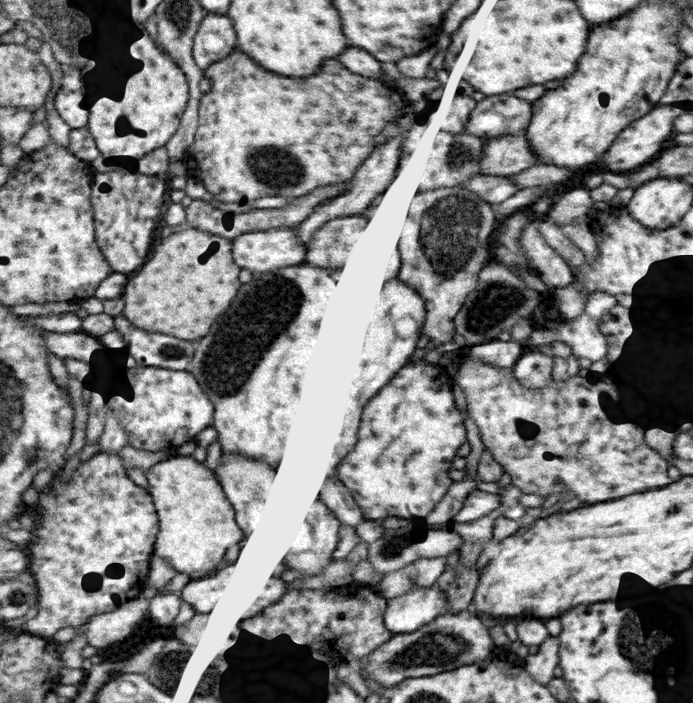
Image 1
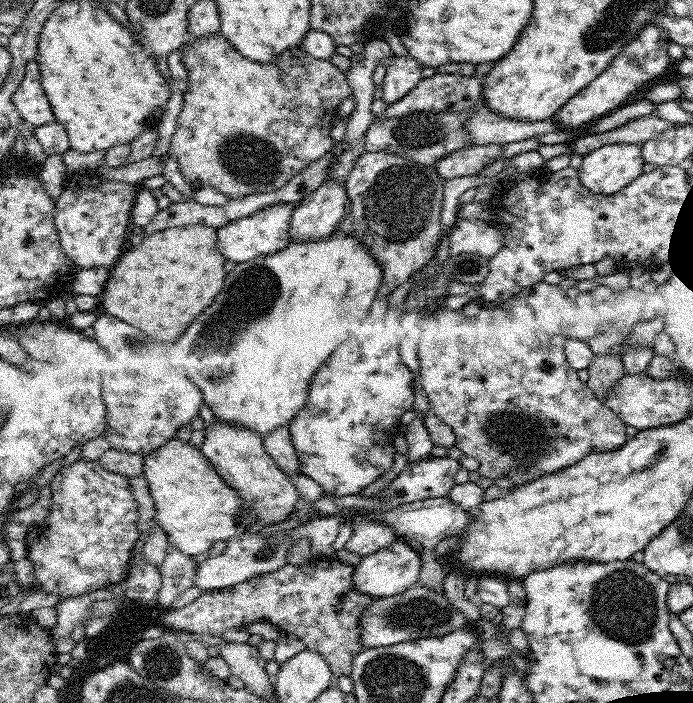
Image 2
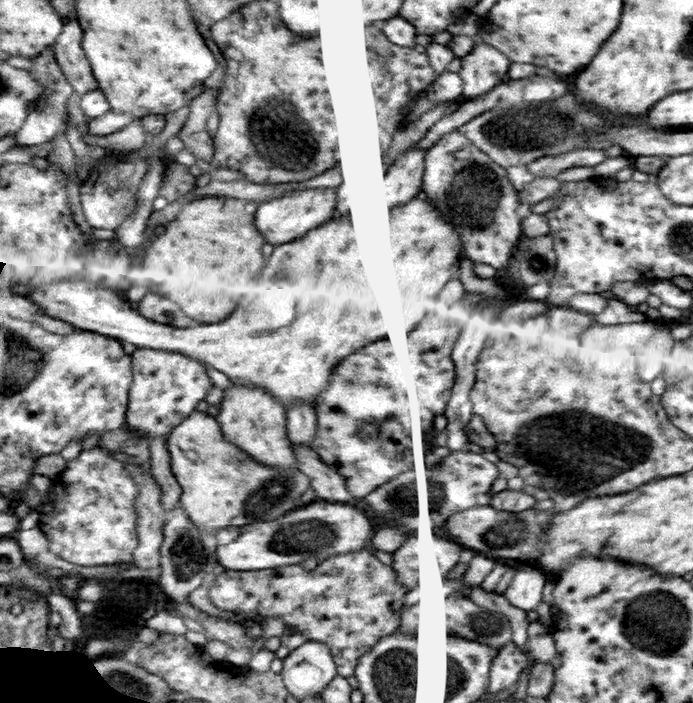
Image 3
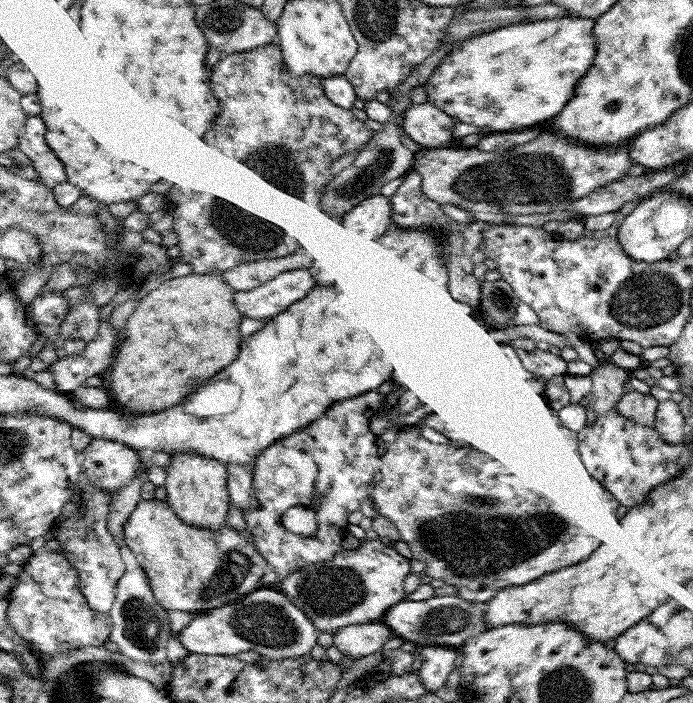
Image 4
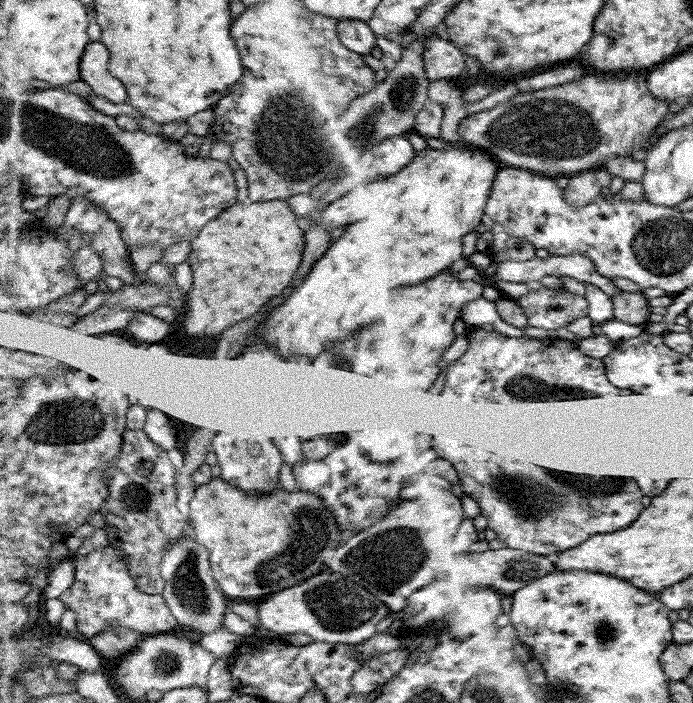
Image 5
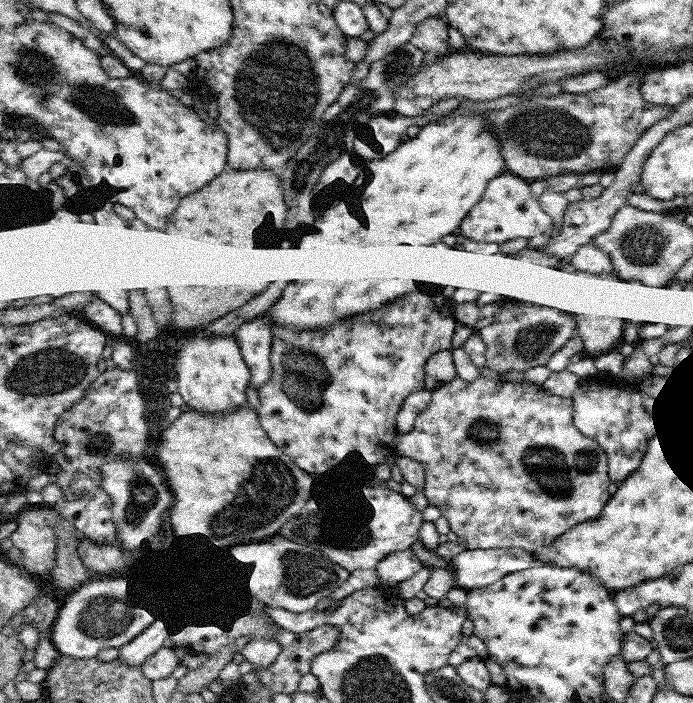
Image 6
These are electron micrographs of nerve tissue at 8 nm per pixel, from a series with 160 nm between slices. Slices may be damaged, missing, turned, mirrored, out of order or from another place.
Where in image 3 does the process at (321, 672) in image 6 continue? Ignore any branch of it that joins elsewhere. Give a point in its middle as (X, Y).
(404, 676)

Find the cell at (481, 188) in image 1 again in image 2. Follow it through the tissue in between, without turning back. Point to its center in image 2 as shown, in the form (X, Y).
(466, 163)

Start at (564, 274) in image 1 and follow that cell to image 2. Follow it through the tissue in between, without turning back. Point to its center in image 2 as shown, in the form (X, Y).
(469, 236)

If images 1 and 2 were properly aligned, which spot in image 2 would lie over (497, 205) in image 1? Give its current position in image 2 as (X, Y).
(447, 181)

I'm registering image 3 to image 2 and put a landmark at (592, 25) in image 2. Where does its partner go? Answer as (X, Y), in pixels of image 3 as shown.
(679, 41)

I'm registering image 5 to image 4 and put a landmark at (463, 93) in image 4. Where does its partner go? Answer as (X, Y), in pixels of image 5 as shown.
(486, 36)

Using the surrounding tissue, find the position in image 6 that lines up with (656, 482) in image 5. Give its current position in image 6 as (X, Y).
(632, 462)

